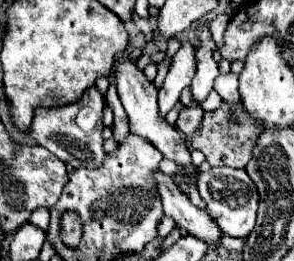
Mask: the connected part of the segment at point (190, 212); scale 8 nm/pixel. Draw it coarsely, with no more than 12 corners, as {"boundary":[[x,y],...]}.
{"boundary":[[157,171],[165,215],[187,233],[217,245],[219,227]]}

